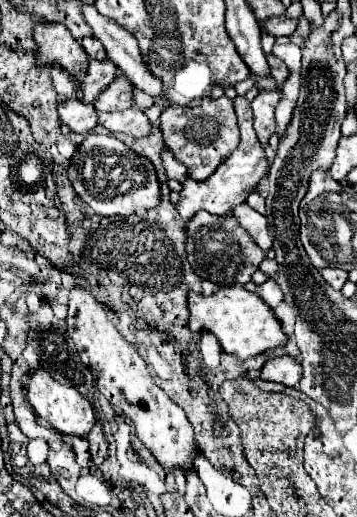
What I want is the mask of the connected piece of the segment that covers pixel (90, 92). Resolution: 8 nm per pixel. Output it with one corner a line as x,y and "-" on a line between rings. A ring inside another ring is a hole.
90,60
86,76
80,80
84,102
94,102
96,96
118,76
118,66
112,60

